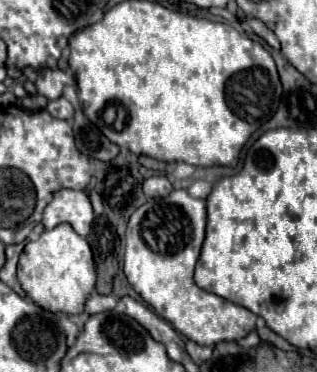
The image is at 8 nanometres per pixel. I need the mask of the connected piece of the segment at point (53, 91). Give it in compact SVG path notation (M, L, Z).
M43 69L35 81L35 87L39 95L43 95L47 101L59 99L63 93L63 87L67 85L69 77L61 69Z

